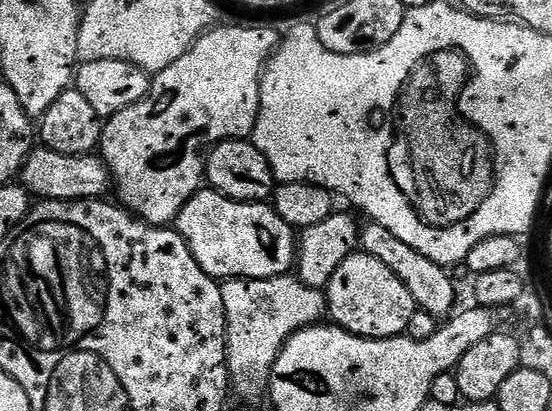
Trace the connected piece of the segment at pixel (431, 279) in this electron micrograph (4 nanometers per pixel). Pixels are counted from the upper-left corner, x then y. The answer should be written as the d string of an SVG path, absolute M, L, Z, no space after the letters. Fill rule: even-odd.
M371 221L363 224L359 250L363 254L382 261L386 269L393 271L404 282L406 289L410 289L410 297L414 297L419 310L437 317L448 317L453 314L452 306L456 303L456 287L448 276L451 275L449 268L438 266L434 261L430 261L430 257L422 257L422 253L418 253L418 249L410 249L406 241L398 241L398 237L390 233L390 229L382 229L382 225Z

